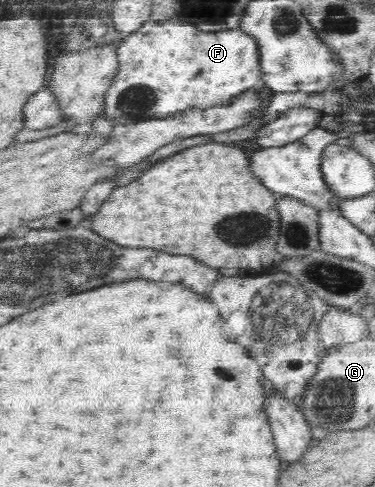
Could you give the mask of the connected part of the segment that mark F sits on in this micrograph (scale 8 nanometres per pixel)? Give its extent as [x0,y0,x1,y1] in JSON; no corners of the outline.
[103,17,261,124]

